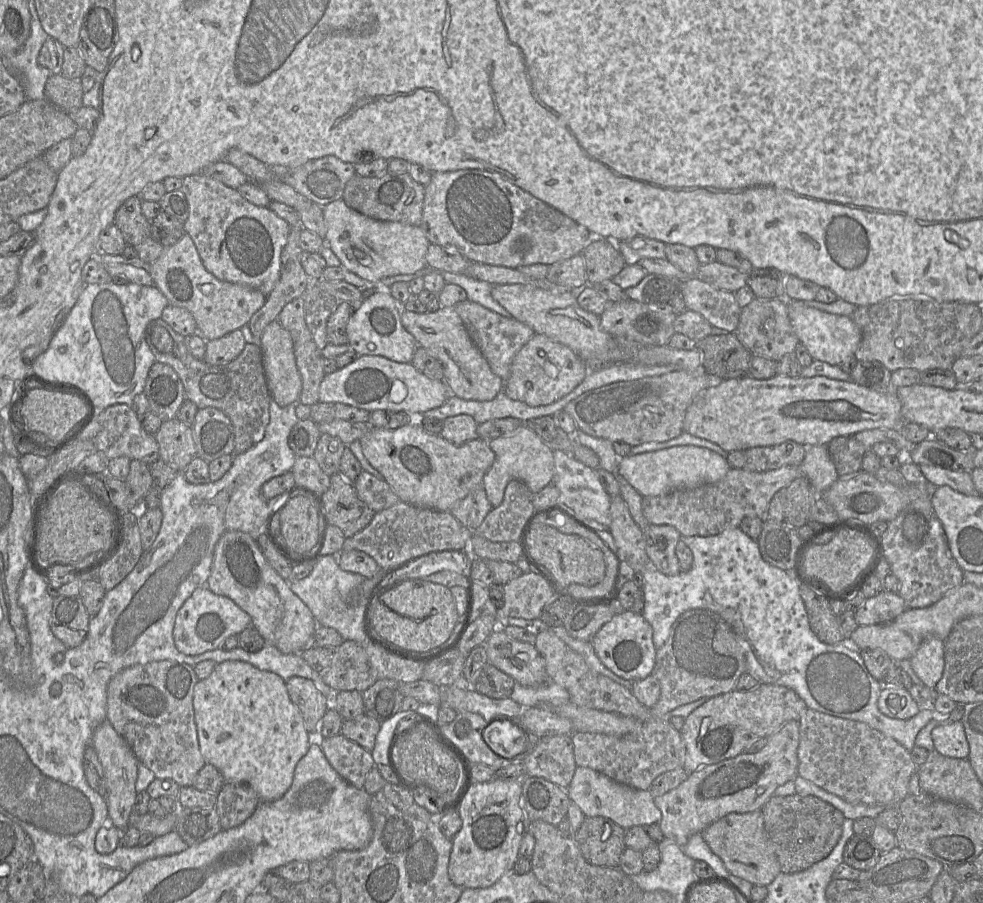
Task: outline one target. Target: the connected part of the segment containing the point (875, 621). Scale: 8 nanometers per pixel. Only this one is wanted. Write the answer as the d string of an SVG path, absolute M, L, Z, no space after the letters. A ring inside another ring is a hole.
M883 590L866 599L855 611L855 619L862 626L884 624L894 620L905 610L906 602L898 593Z

